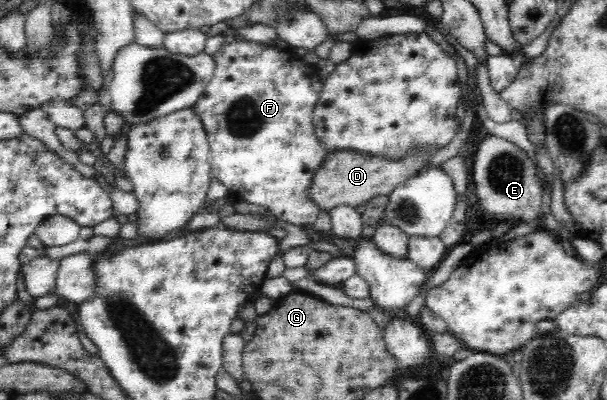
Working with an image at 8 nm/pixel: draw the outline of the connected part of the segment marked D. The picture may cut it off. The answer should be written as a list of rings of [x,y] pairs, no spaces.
[[[355,150],[331,152],[315,169],[311,184],[307,187],[307,198],[313,200],[320,210],[325,210],[327,213],[339,206],[355,208],[367,204],[373,197],[391,193],[399,184],[415,176],[427,163],[427,159],[429,159],[427,151],[409,154],[403,159],[379,158]]]

